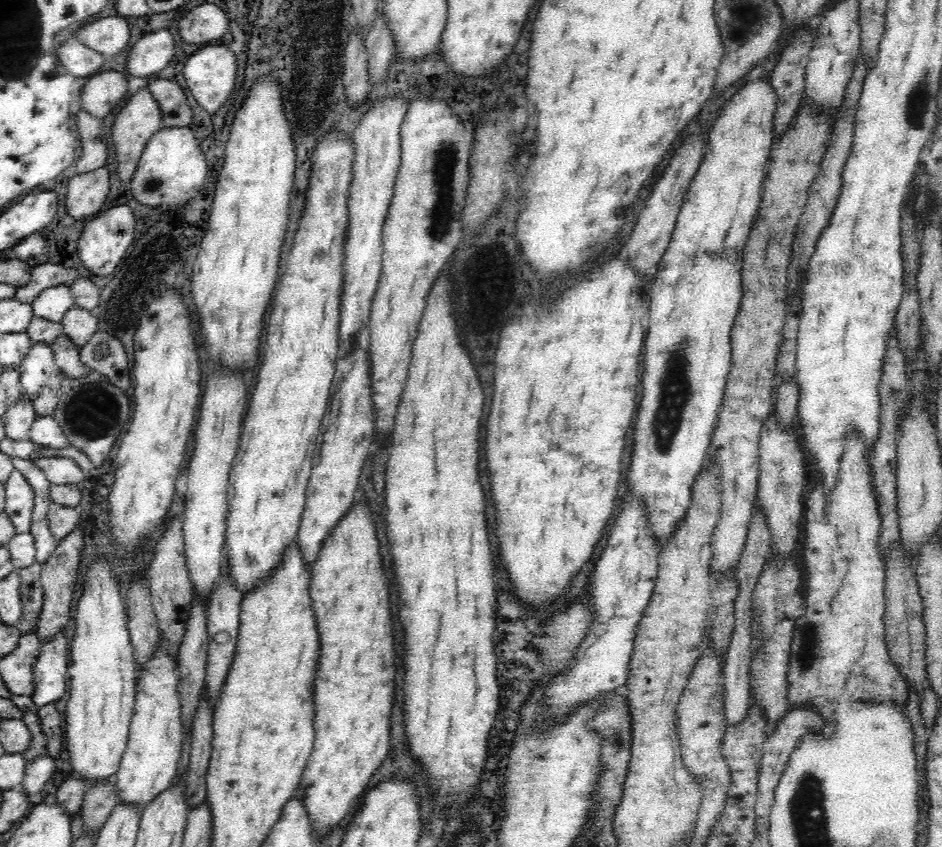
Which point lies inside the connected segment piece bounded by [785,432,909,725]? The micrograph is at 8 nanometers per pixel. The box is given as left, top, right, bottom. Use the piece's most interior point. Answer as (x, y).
(842, 630)

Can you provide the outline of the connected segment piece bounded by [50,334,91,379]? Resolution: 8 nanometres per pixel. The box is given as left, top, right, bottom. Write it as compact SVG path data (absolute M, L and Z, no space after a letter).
M68 335L58 336L51 342L50 347L58 370L62 371L68 379L86 376L91 371L80 359L79 346L76 346Z

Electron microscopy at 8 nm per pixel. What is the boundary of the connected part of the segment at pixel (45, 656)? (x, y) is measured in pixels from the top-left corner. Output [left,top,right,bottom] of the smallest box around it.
[31,632,70,708]

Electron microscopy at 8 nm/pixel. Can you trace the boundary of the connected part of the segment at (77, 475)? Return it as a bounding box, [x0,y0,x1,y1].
[34,457,85,484]

